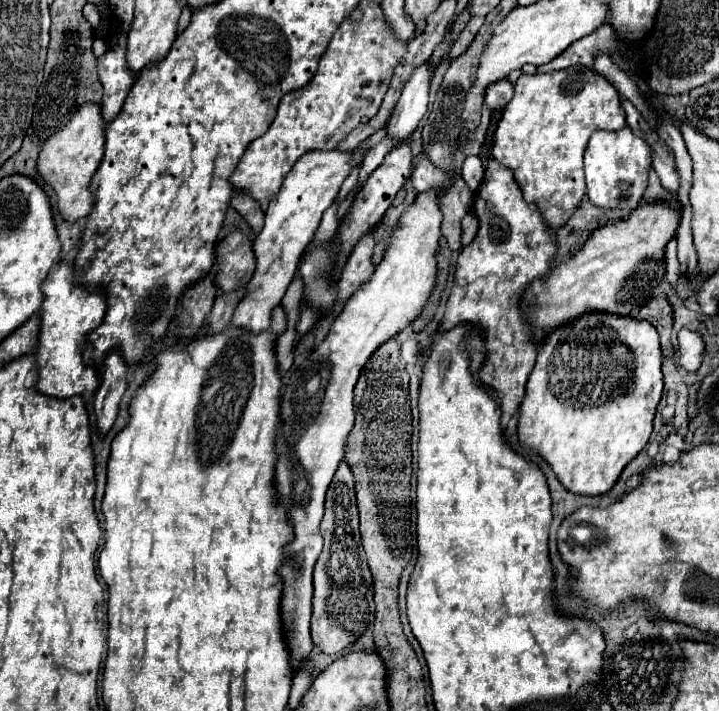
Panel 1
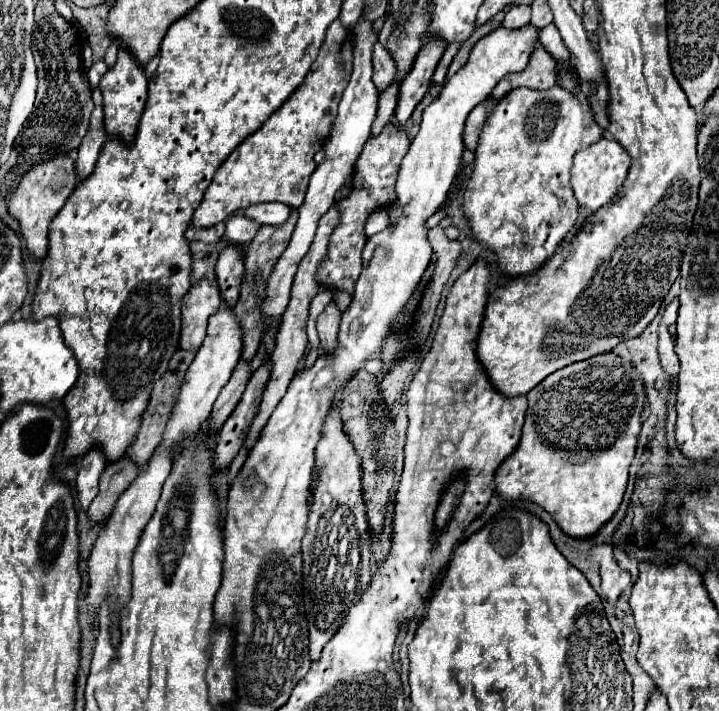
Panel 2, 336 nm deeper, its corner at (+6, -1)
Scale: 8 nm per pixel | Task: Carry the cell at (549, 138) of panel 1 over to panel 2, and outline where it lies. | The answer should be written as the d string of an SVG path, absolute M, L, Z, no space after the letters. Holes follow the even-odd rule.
M562 86L548 90L514 88L496 104L474 152L474 172L464 194L464 214L470 220L474 238L498 254L502 272L510 276L536 272L572 230L578 218L578 202L570 186L572 158L582 146L598 142L602 134L604 130L596 124L592 110L584 108L578 96Z

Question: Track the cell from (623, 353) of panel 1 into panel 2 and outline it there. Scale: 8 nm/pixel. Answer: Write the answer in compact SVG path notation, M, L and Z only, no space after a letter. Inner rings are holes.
M604 352L546 376L528 394L528 414L522 428L522 438L516 450L496 470L496 492L502 498L532 500L554 516L558 526L574 538L586 538L598 532L618 510L628 468L634 458L638 434L642 428L642 410L646 402L644 380L632 362L624 362L614 352Z

